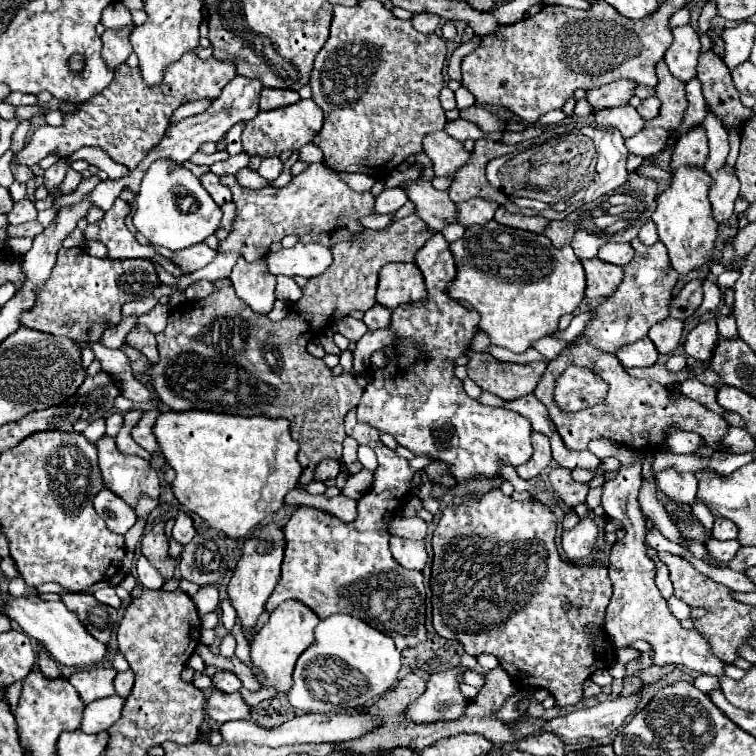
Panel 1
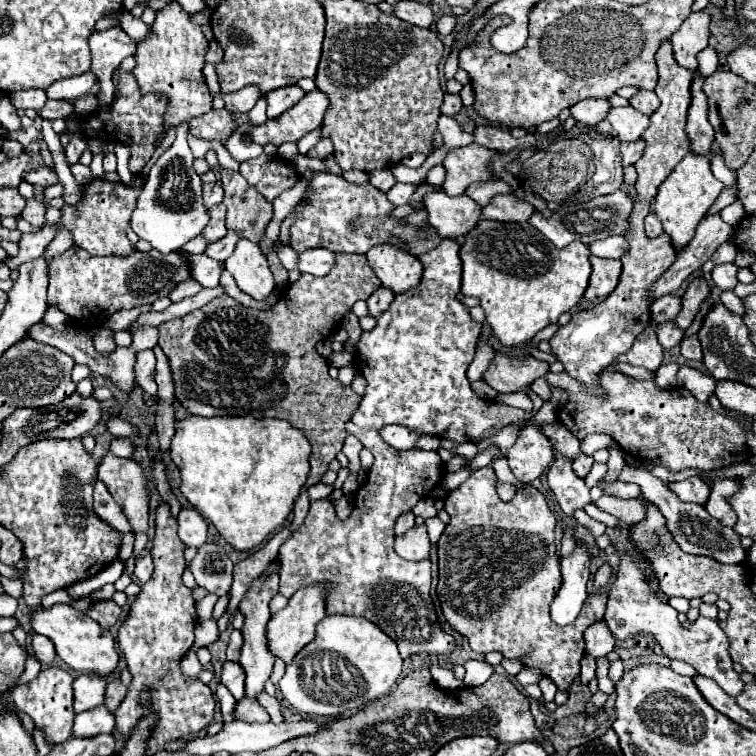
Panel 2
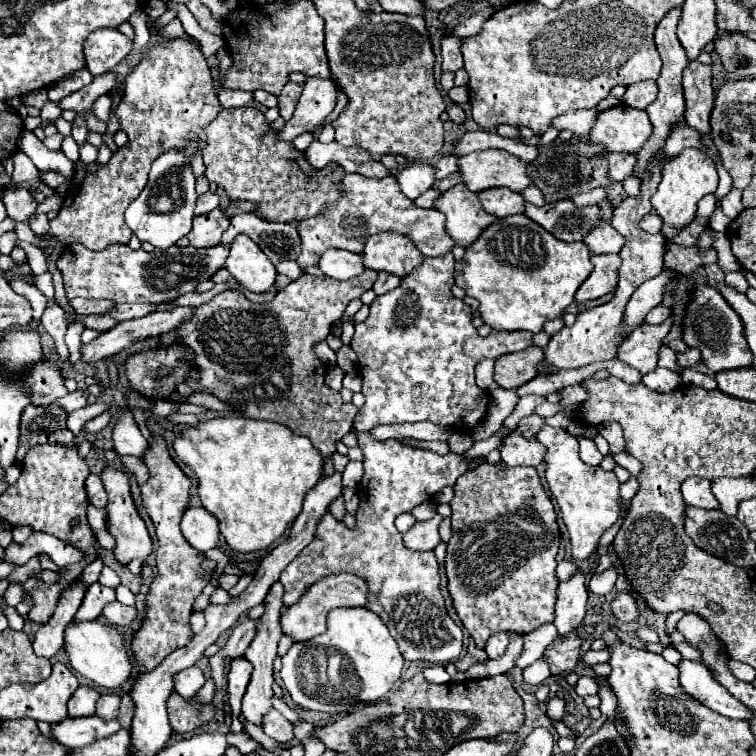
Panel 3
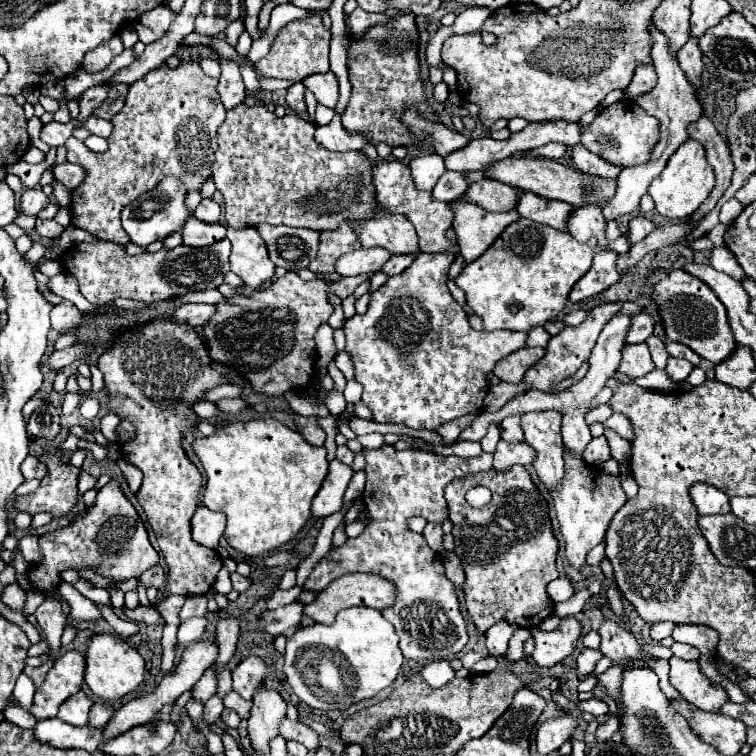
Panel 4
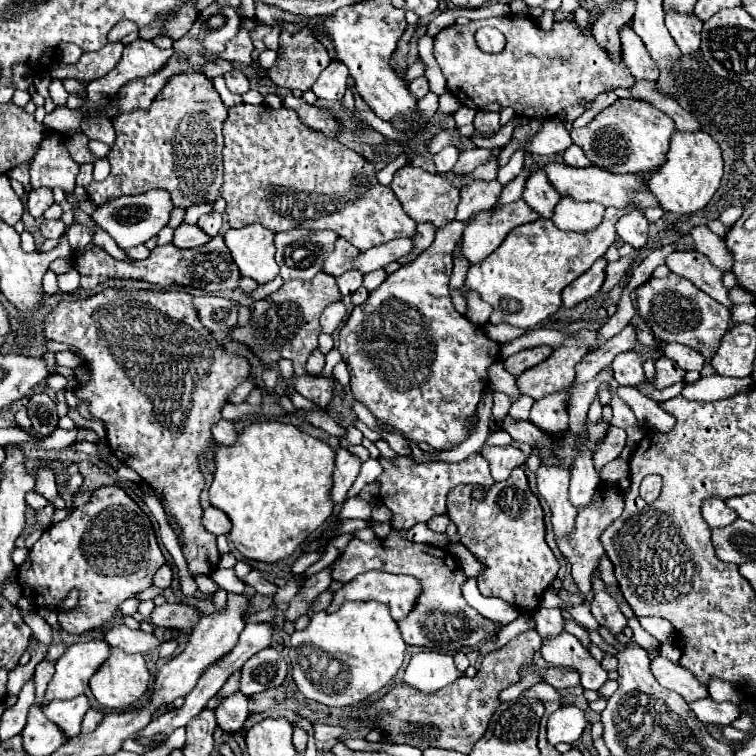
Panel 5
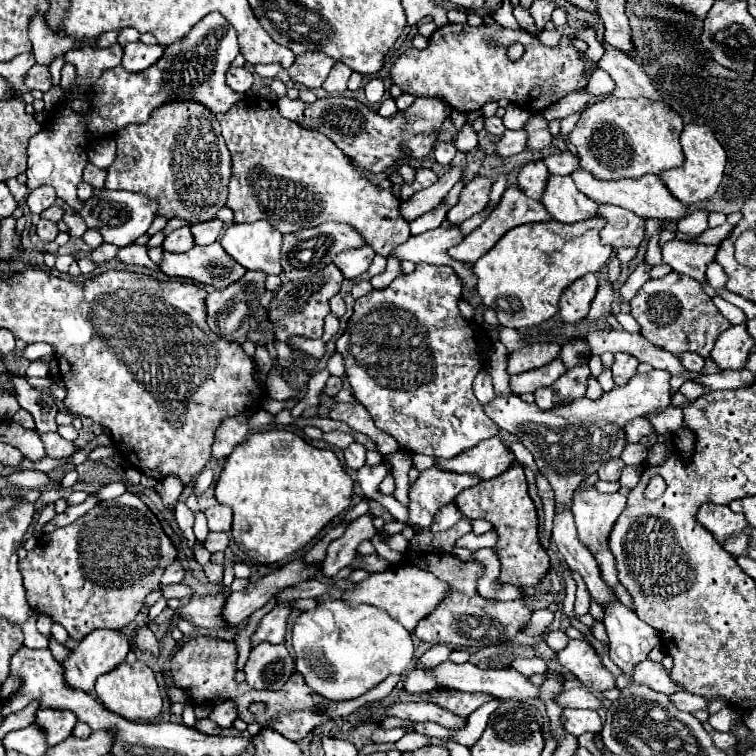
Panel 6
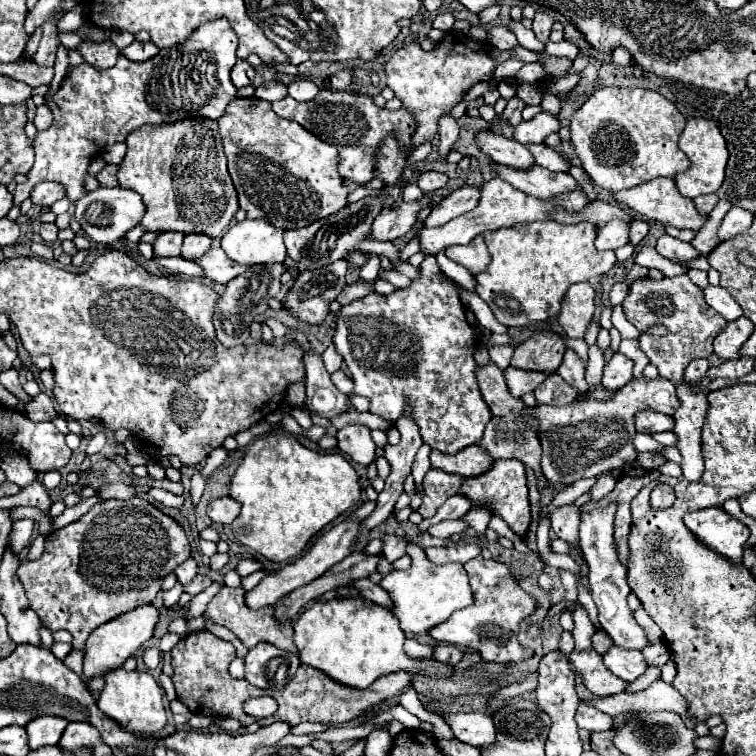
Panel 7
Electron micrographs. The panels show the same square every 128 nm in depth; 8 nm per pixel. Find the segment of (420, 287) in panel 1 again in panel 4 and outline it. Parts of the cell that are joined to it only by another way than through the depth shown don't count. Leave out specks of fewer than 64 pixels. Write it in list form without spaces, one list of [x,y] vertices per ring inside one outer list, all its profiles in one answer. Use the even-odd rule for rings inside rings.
[[[240,104],[228,110],[224,124],[218,128],[216,162],[212,168],[212,180],[224,196],[226,224],[232,228],[246,228],[260,222],[286,224],[312,230],[336,230],[340,220],[346,218],[356,228],[364,248],[380,246],[390,254],[416,254],[418,236],[406,216],[394,216],[378,210],[376,192],[372,184],[372,162],[362,152],[330,152],[314,140],[316,128],[298,114],[286,114],[278,118],[264,106]]]

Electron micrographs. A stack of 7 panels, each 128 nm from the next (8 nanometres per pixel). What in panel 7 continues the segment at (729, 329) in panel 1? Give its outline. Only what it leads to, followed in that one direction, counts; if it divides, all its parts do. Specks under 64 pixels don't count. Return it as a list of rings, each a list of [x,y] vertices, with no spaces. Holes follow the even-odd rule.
[[[706,194],[706,196],[694,198],[694,204],[696,204],[698,212],[704,214],[704,216],[708,216],[712,212],[712,208],[716,206],[716,202],[718,202],[718,196],[716,194]]]

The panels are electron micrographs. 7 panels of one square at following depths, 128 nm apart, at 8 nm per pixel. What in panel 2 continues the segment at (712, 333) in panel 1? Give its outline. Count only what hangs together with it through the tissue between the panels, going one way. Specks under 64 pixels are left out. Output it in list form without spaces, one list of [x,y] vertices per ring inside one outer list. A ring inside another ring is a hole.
[[[696,336],[684,338],[680,344],[680,352],[688,360],[702,360],[702,346],[700,346],[700,340]]]

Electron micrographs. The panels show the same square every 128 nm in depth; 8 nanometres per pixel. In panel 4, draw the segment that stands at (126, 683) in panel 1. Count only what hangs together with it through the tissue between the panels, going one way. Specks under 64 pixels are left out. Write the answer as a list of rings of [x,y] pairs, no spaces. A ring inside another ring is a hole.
[[[96,702],[90,710],[90,720],[88,720],[88,726],[94,726],[94,728],[104,728],[104,724],[108,724],[108,720],[112,718],[112,712],[114,712],[114,706],[108,704],[108,702]]]

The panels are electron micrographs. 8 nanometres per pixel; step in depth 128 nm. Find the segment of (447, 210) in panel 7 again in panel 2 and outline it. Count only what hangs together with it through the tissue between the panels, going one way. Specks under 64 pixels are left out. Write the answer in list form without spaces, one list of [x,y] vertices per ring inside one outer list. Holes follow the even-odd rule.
[[[496,194],[492,202],[482,210],[484,218],[498,222],[526,222],[532,216],[534,208],[512,194]]]

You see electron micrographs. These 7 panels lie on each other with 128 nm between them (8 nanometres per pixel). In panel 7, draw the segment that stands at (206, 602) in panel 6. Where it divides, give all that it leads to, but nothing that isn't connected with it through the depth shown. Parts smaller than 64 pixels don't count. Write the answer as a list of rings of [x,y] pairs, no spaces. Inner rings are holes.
[[[224,586],[214,598],[212,602],[208,604],[208,608],[204,610],[204,618],[206,620],[212,620],[214,624],[220,624],[220,626],[226,626],[228,630],[232,630],[248,648],[252,648],[254,644],[258,644],[260,640],[262,642],[270,642],[286,652],[296,652],[296,646],[292,642],[292,636],[294,636],[294,630],[292,630],[292,622],[278,622],[274,616],[272,616],[272,606],[266,606],[262,610],[250,610],[244,602],[244,590],[242,588],[228,588]]]

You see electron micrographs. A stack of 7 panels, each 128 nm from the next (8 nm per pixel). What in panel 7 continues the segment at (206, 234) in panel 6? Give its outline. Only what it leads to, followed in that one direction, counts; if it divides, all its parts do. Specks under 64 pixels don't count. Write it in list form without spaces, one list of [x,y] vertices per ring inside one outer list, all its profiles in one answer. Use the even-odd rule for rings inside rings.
[[[204,232],[200,234],[188,234],[184,238],[184,246],[182,246],[182,256],[186,260],[192,260],[192,258],[198,258],[202,256],[212,244],[212,238],[210,236],[204,236]]]

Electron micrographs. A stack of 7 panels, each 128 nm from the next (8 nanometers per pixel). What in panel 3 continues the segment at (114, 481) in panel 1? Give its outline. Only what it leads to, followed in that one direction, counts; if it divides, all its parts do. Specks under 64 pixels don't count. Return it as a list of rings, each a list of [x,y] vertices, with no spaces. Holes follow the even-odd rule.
[[[106,466],[104,472],[100,474],[100,478],[106,482],[106,492],[108,492],[108,528],[110,534],[116,538],[116,550],[114,556],[118,558],[120,564],[128,564],[132,558],[148,558],[152,552],[152,538],[148,534],[148,528],[144,524],[144,520],[140,518],[132,492],[130,492],[130,478],[126,476],[126,472],[114,468],[114,466]]]

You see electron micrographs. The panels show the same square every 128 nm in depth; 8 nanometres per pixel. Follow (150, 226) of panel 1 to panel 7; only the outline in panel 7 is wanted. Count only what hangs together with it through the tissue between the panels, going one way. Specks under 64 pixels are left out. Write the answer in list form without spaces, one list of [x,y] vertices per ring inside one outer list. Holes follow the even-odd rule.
[[[98,188],[94,192],[88,192],[84,198],[76,202],[76,220],[80,222],[86,236],[90,236],[92,242],[98,244],[112,244],[120,240],[128,230],[140,224],[146,208],[142,202],[142,196],[128,188]]]

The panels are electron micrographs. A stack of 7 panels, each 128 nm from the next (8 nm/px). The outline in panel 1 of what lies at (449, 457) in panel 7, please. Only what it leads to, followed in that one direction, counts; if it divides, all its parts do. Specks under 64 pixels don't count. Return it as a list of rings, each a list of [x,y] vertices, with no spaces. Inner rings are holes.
[[[532,432],[532,446],[534,446],[532,458],[526,464],[516,468],[518,476],[524,478],[524,480],[536,478],[550,464],[550,460],[552,460],[552,450],[550,450],[548,436],[540,434],[540,432]]]

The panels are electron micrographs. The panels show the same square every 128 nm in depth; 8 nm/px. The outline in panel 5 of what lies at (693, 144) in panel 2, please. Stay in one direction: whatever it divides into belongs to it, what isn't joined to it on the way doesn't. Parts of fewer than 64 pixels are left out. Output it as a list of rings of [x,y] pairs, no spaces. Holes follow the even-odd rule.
[[[668,12],[666,14],[666,28],[670,30],[670,34],[682,54],[692,54],[698,50],[702,22],[694,14],[680,16],[676,12]]]

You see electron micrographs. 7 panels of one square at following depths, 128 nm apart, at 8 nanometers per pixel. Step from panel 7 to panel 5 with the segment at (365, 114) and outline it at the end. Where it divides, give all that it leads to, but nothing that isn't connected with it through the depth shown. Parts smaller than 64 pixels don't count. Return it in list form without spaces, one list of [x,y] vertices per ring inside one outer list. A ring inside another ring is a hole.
[[[446,92],[440,96],[438,114],[450,114],[450,112],[456,112],[458,108],[460,108],[460,100],[456,96],[452,96],[452,92]],[[288,94],[284,98],[284,108],[296,110],[298,116],[300,116],[300,120],[304,124],[308,124],[310,128],[316,128],[316,130],[324,132],[330,138],[336,136],[338,122],[334,120],[334,116],[332,116],[330,110],[324,110],[324,108],[318,108],[318,106],[312,106],[312,104],[306,104],[302,98],[296,98],[292,94]]]

